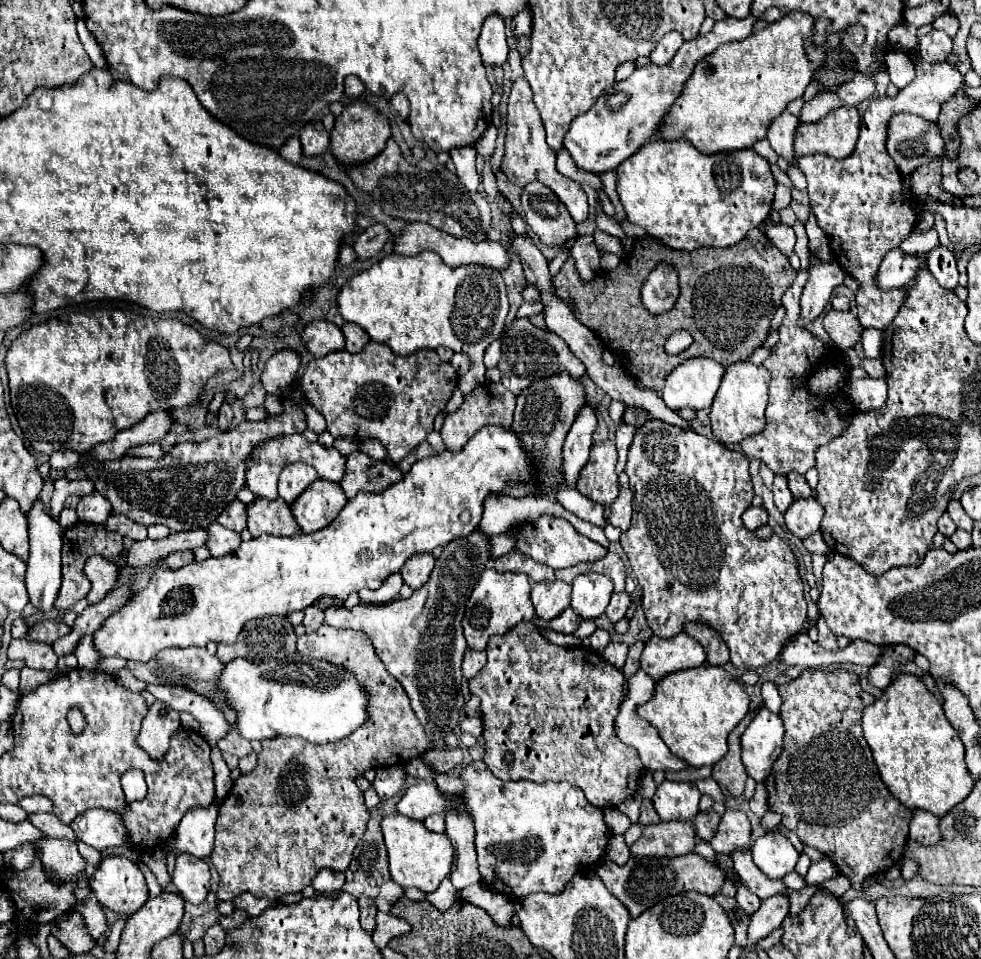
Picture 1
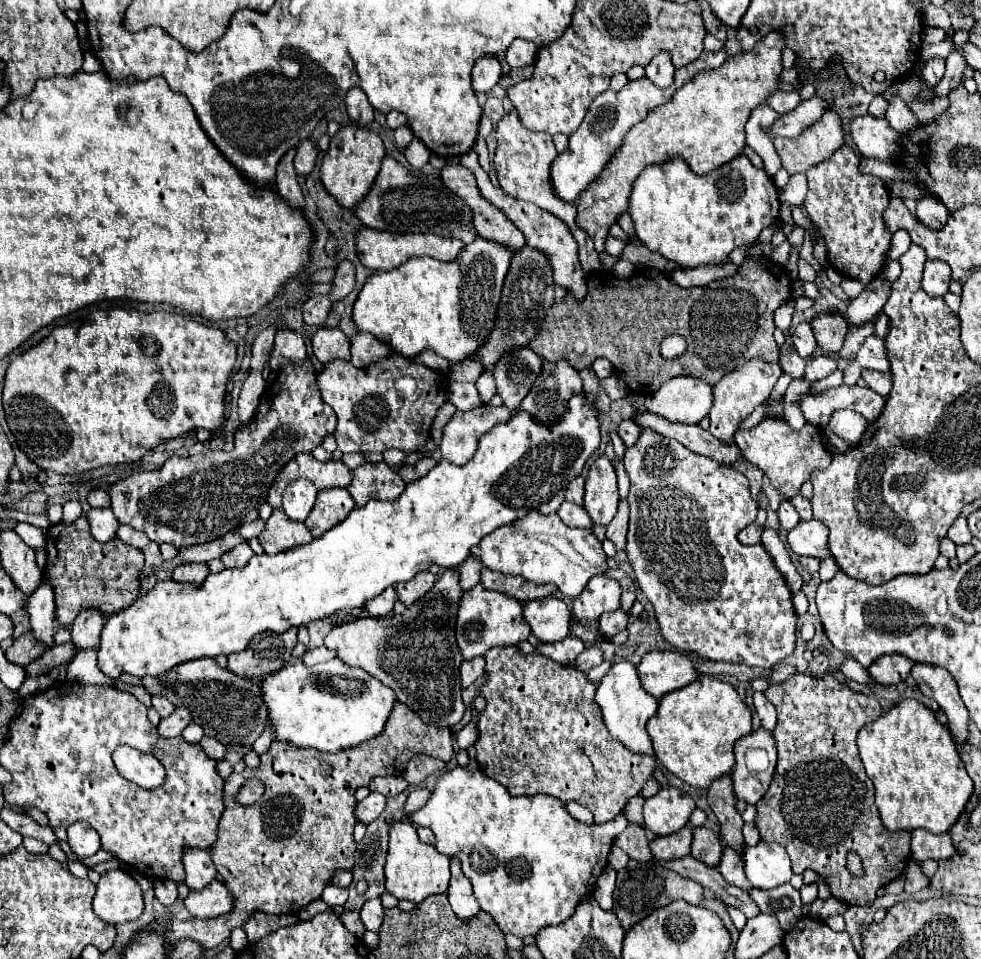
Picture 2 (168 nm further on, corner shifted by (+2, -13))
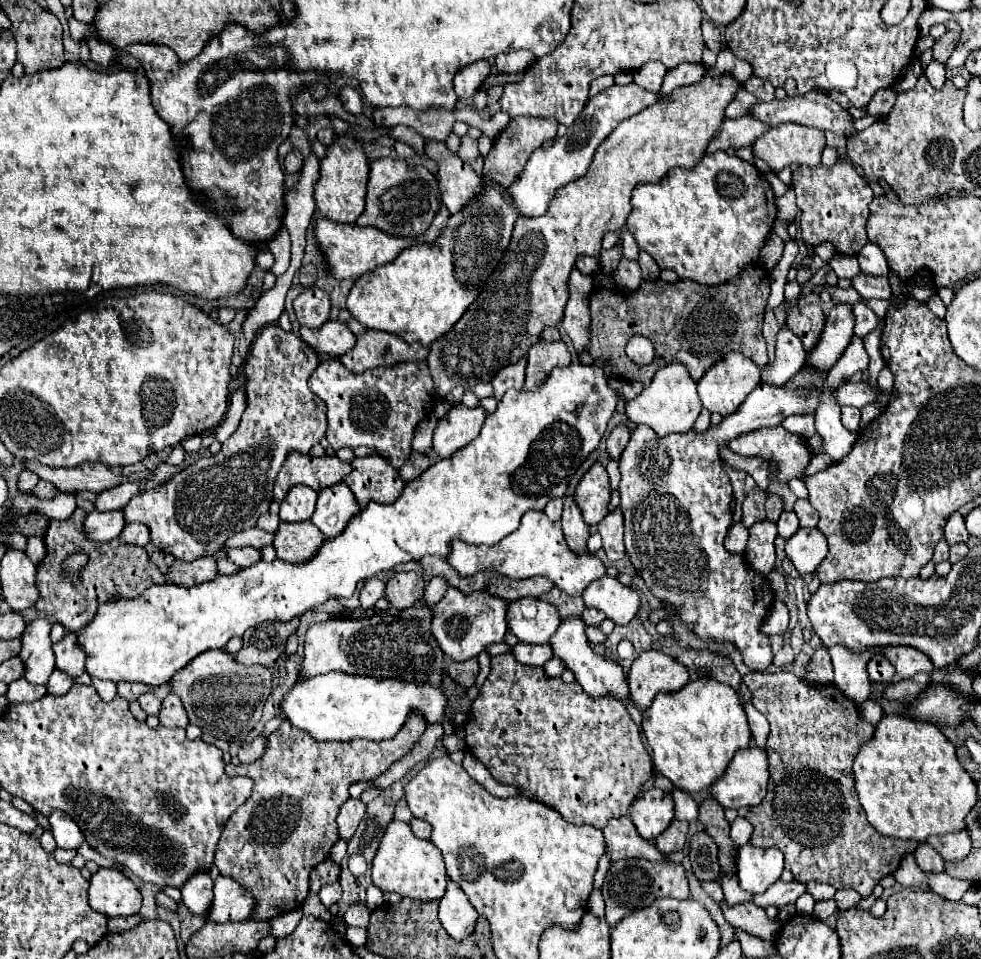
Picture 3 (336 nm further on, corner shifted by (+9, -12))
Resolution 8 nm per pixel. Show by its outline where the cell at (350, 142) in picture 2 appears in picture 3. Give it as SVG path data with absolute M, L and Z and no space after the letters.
M341 134L331 146L327 146L325 158L321 160L319 180L315 184L315 204L323 218L333 222L355 222L365 208L365 192L369 180L369 160L359 140L351 134Z

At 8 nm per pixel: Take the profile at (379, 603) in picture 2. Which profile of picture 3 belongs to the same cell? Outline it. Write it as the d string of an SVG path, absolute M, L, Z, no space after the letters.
M371 578L359 592L359 602L363 608L373 608L379 598L385 596L385 582L381 578Z

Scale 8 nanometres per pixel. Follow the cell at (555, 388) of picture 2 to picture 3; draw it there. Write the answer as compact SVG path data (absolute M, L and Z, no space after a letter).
M537 342L527 356L529 364L523 390L531 390L543 384L553 368L565 368L567 364L571 364L571 356L563 342Z

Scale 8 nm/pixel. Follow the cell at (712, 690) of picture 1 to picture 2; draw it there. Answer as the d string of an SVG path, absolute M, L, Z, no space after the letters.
M704 675L702 679L696 679L694 683L682 687L678 691L666 693L658 701L656 715L652 715L648 719L646 729L648 729L648 735L652 739L656 759L660 759L672 775L680 777L682 781L686 781L692 787L708 789L712 785L712 781L720 779L722 775L726 775L734 769L734 763L736 763L734 761L734 743L740 737L746 737L752 733L752 711L740 699L740 695L736 693L736 689L732 685Z

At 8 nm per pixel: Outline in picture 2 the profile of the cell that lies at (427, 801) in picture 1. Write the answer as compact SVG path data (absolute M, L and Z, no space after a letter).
M460 765L438 777L428 803L420 811L412 813L410 821L418 827L430 827L436 835L436 849L448 857L460 859L462 871L470 879L482 911L492 913L498 927L516 937L536 937L542 927L570 919L578 903L594 891L616 835L628 825L624 815L618 815L606 825L584 825L572 819L566 813L564 803L556 797L512 797L498 781L486 777L482 771L472 773L468 767Z

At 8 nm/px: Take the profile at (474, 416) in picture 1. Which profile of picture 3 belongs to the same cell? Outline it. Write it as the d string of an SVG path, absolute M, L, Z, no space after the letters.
M463 404L451 408L443 416L433 434L433 450L439 458L451 458L459 448L471 444L487 418L487 412L479 408L465 408Z

